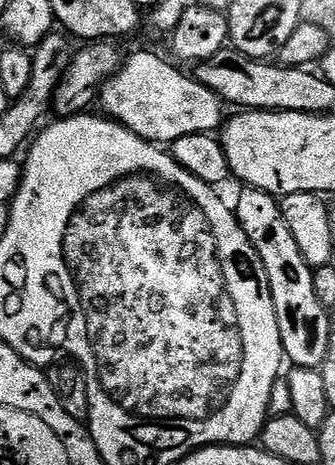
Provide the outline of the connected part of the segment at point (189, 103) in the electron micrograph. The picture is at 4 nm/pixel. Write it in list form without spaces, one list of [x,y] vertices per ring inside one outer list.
[[[136,51],[129,59],[127,56],[115,75],[111,76],[100,89],[98,103],[99,106],[104,106],[103,114],[109,119],[115,119],[123,127],[130,128],[135,135],[148,143],[160,145],[171,145],[178,141],[178,137],[187,135],[219,132],[226,119],[225,104],[209,87],[202,85],[199,79],[191,74],[183,75],[179,71],[181,68],[175,62],[172,63],[167,63],[162,56],[155,55],[152,51]]]

